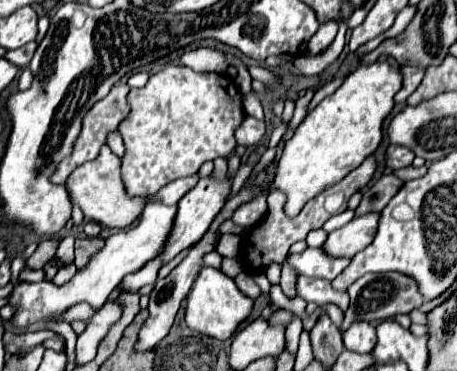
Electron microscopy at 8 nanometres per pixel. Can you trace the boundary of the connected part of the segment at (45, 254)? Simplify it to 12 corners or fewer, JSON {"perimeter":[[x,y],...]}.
{"perimeter":[[55,239],[39,243],[27,259],[29,269],[41,269],[55,257]]}

